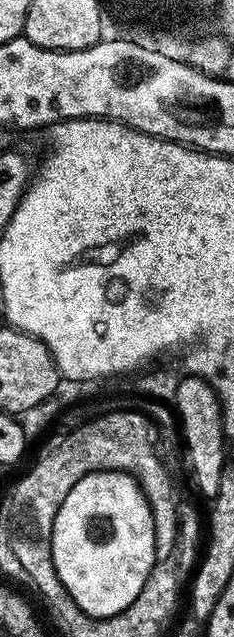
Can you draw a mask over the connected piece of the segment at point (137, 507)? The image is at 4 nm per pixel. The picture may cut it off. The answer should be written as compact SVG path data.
M94 471L81 477L81 481L69 489L69 497L65 497L65 505L57 509L57 521L53 521L51 548L60 587L68 600L78 610L80 607L91 621L108 619L129 609L156 565L155 538L157 532L151 506L133 475L123 471Z

